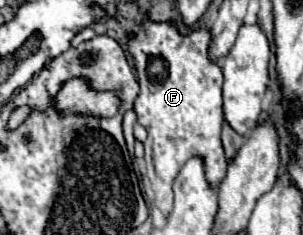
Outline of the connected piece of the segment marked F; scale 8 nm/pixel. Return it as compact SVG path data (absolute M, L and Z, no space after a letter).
M144 20L140 24L140 32L130 38L130 52L136 60L138 70L138 84L140 94L134 102L134 112L138 114L138 122L146 128L148 138L144 140L146 150L146 170L148 178L154 190L154 204L160 208L164 216L172 210L172 182L178 176L180 168L190 158L202 158L204 162L204 174L210 182L210 188L218 188L222 178L226 176L226 158L220 142L220 132L224 124L222 114L222 70L218 64L214 64L208 58L208 46L210 46L210 32L204 28L192 30L188 36L180 36L180 32L174 28L174 24L158 24Z

